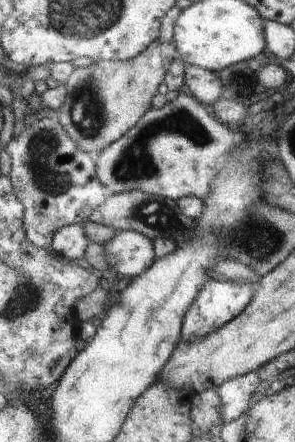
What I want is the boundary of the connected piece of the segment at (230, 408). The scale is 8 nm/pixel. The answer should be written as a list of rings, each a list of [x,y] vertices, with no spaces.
[[[254,371],[233,378],[218,388],[224,406],[222,416],[226,423],[238,420],[242,414],[246,416],[246,410],[251,407],[254,394],[258,394],[261,382],[261,373]]]

